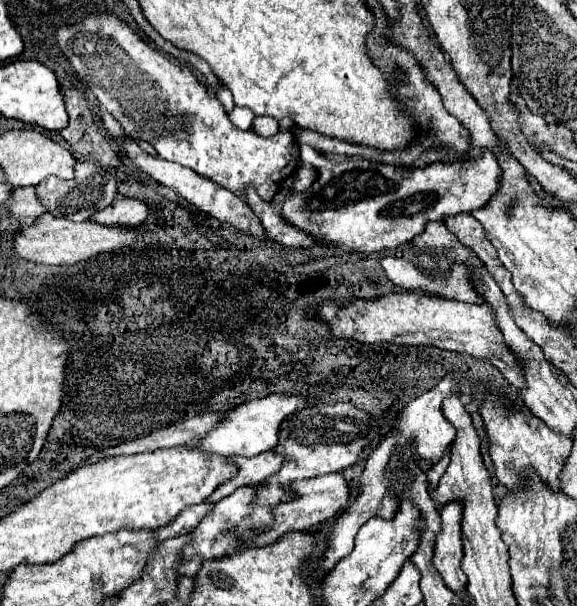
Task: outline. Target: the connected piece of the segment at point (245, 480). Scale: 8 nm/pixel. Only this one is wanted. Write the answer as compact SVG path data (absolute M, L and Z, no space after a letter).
M262 452L254 458L242 458L242 456L232 456L230 462L238 468L236 476L222 482L210 496L206 502L218 502L220 498L232 494L236 488L240 486L256 486L260 482L264 482L266 478L270 478L274 474L274 470L278 470L278 466L282 466L282 458L278 458L278 454L274 452Z

